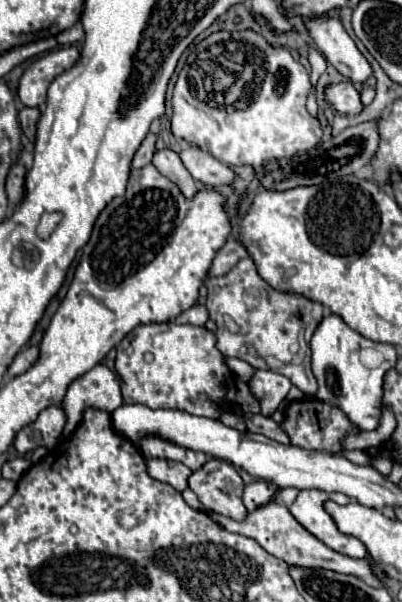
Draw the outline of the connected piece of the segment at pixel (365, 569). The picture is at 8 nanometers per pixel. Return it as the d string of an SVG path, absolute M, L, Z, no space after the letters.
M268 502L266 506L258 506L256 510L252 510L248 514L246 520L242 522L234 522L230 518L224 518L220 514L212 514L212 518L224 526L226 530L230 532L236 532L236 534L242 534L242 536L248 536L248 538L254 538L258 540L258 544L270 552L272 556L276 558L282 558L286 564L290 566L302 566L302 568L324 568L324 570L334 570L334 572L340 572L340 574L352 574L352 576L358 576L362 578L364 582L368 582L370 586L382 586L382 582L372 574L372 568L370 568L370 562L366 560L356 560L356 558L350 558L350 556L344 556L344 554L338 554L334 550L330 550L326 544L322 544L318 538L314 538L304 526L300 526L296 522L296 518L288 512L288 508L284 504L278 504L278 502Z

